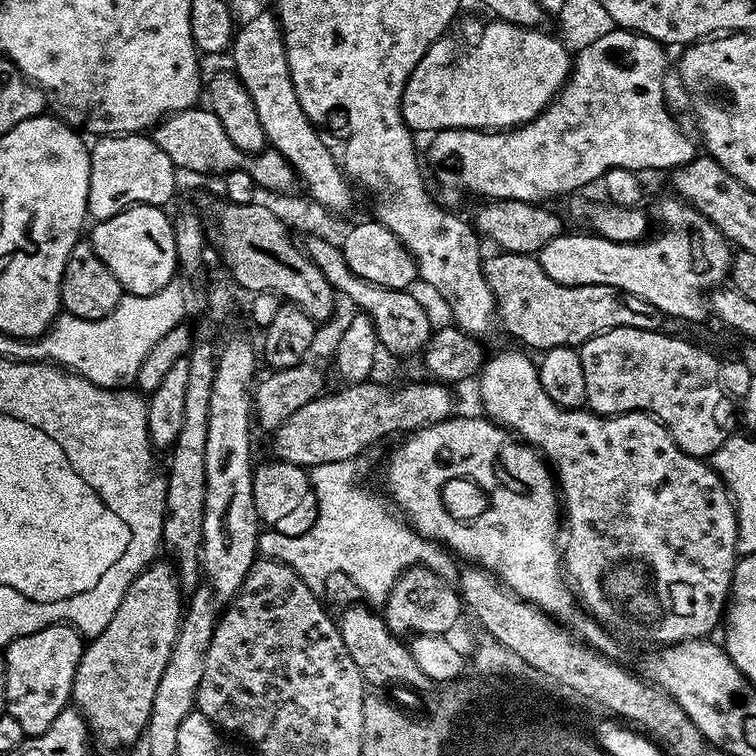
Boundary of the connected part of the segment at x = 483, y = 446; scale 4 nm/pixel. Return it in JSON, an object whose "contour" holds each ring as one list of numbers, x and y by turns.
{"contour":[[456,414,450,420,443,420,442,423,432,424,428,428,420,428,401,440,404,441,401,442,400,448,394,449,388,456,388,465,384,468,384,484,388,487,389,493,387,492,387,495,390,497,391,503,399,509,403,519,415,531,419,532,421,536,425,536,427,540,434,540,437,544,447,548,461,561,464,559,464,562,469,565,484,568,487,572,493,572,499,578,500,583,505,584,515,596,521,596,526,602,533,604,534,607,541,608,543,612,547,612,549,616,559,620,561,624,570,625,571,631,583,640,589,648,594,648,597,652,605,654,615,653,615,642,617,643,617,641,614,639,613,633,609,632,599,620,586,614,583,607,578,606,578,597,566,579,566,573,562,567,562,501,558,495,558,485,551,467,532,445,525,444,523,440,517,438,508,429,500,427,495,420,487,419,480,414,477,414,477,416]]}

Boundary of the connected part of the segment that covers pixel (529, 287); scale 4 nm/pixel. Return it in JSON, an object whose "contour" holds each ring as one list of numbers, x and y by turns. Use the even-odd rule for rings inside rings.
{"contour":[[522,252,495,253,497,256,484,260,484,277,496,299,495,315,498,324,505,328,516,340,521,340,523,347,528,350,537,348,537,353,549,352,552,348,567,348,585,344,599,332,611,328,650,328,661,327,662,313,642,296,635,296,629,292,618,290,614,286,562,286,542,270,539,259,535,255]]}

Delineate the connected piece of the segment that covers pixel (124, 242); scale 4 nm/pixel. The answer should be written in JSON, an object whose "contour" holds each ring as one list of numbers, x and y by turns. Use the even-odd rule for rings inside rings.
{"contour":[[136,204,114,214,114,218,97,220,91,226,90,239,98,258,110,266,110,274,118,278,129,296,158,294,162,286,173,283,177,275,176,243,172,216,154,204]]}

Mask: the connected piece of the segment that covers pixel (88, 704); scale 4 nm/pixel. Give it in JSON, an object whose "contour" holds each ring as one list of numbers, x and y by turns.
{"contour":[[153,562,130,582,122,602,118,602,118,610,114,610,114,618,102,630,102,634,91,637,87,641,82,658,78,662,78,670,74,674,71,703,75,705,84,721,88,723,90,740,104,752,116,752,119,748,128,748,136,739,145,735,145,728,154,705,154,694,157,693,158,682,170,652,174,649,175,640,179,636,181,617,185,611,185,601,181,598,180,578,171,563]]}

